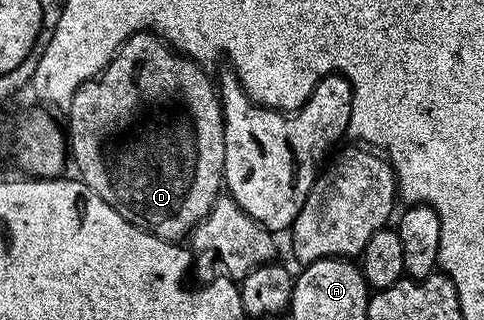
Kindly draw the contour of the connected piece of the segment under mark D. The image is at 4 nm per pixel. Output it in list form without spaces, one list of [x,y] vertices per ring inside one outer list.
[[[152,31],[137,32],[129,36],[127,42],[121,44],[121,48],[111,58],[104,72],[98,76],[92,76],[87,82],[83,82],[75,90],[71,102],[67,105],[69,112],[69,128],[67,124],[67,148],[71,153],[71,160],[77,163],[76,175],[84,180],[92,192],[99,194],[107,206],[111,206],[127,222],[131,222],[136,228],[142,228],[153,236],[164,240],[181,242],[192,233],[199,221],[213,209],[213,203],[223,192],[225,179],[225,115],[221,112],[221,97],[218,89],[209,81],[209,76],[204,67],[197,61],[181,55],[174,48],[169,47],[160,36]]]

